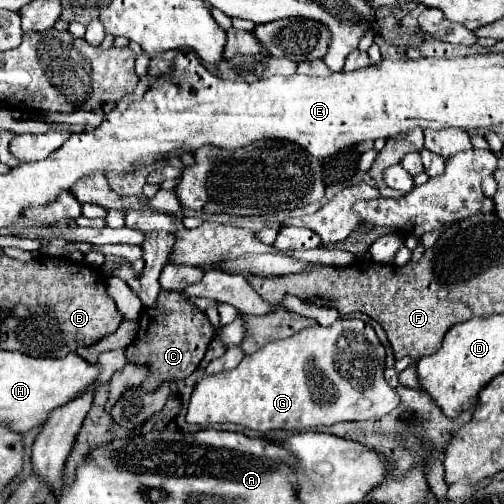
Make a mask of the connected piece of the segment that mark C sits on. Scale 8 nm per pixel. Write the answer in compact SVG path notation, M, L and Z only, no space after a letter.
M160 291L154 307L144 307L140 313L140 331L134 343L126 349L126 359L136 365L148 367L148 377L140 385L142 391L156 391L166 381L188 377L202 361L216 331L206 313L188 301L184 293Z

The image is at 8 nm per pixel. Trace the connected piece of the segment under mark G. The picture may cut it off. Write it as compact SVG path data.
M336 319L334 325L306 327L300 333L272 341L264 349L246 355L242 363L226 373L206 375L192 391L186 421L196 425L208 423L236 423L254 431L268 429L296 429L308 431L340 421L376 419L400 403L398 393L384 381L384 347L374 329L360 319Z

